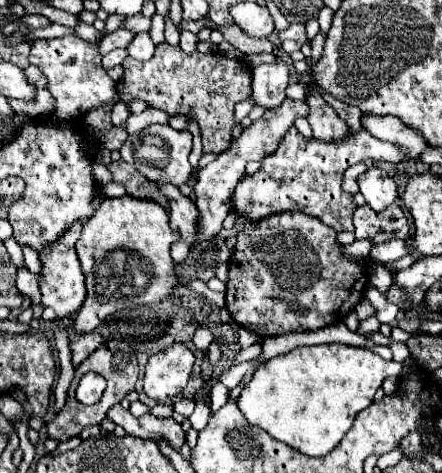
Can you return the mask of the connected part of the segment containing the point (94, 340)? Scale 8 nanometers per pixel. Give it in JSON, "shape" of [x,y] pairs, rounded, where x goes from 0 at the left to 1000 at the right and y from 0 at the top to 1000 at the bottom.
{"shape":[[[149,691],[149,708],[158,717],[158,742],[163,742],[163,776],[176,780],[176,772],[213,746],[231,729],[231,712],[217,704],[176,704],[167,691]]]}

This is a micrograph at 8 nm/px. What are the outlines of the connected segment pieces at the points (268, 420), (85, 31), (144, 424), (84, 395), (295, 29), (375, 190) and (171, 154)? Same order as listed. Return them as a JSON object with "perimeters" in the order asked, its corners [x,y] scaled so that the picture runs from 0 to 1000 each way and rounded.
{"perimeters":[[[[742,725],[742,729],[710,729],[710,734],[674,734],[652,751],[615,755],[611,763],[588,776],[570,805],[548,822],[538,844],[538,865],[552,873],[566,899],[597,907],[620,928],[652,937],[661,949],[679,953],[697,966],[733,966],[742,962],[769,928],[796,903],[805,877],[828,865],[842,848],[851,827],[860,822],[873,797],[900,797],[912,780],[912,767],[891,761],[869,763],[860,751],[833,738],[792,734],[774,725]]],[[[176,44],[176,53],[167,57],[167,70],[172,70],[176,78],[204,82],[204,87],[217,87],[217,82],[231,78],[231,74],[213,61],[213,53],[199,53],[199,49],[190,49],[190,44]]],[[[258,856],[244,865],[244,886],[271,899],[290,920],[321,924],[321,928],[344,928],[357,932],[362,924],[376,924],[380,937],[394,949],[407,949],[416,937],[416,911],[394,886],[357,886],[348,877],[321,877],[303,882],[294,869],[276,865],[271,856]]],[[[195,789],[181,801],[172,844],[190,856],[210,856],[224,848],[240,818],[240,803],[217,789]]],[[[661,49],[652,61],[643,61],[643,66],[629,66],[629,78],[633,78],[633,87],[647,87],[647,82],[665,82],[665,87],[674,87],[679,95],[697,91],[688,57],[683,57],[683,53],[674,53],[674,49]]],[[[833,353],[833,362],[810,374],[810,404],[846,446],[864,446],[896,425],[896,387],[869,357],[855,353]]],[[[335,264],[317,281],[290,285],[290,294],[271,315],[276,336],[303,345],[312,362],[321,362],[321,370],[330,370],[339,383],[385,387],[398,395],[425,387],[434,374],[434,353],[425,345],[430,319],[434,319],[434,285],[425,277],[398,277],[385,264]]]]}

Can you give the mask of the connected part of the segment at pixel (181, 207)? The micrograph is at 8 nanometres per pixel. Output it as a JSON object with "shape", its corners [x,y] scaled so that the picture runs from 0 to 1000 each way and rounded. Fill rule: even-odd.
{"shape":[[[367,395],[362,404],[385,421],[385,480],[407,493],[407,510],[389,518],[389,548],[398,556],[416,556],[425,526],[443,510],[448,497],[448,442],[430,416],[416,416],[398,395]]]}

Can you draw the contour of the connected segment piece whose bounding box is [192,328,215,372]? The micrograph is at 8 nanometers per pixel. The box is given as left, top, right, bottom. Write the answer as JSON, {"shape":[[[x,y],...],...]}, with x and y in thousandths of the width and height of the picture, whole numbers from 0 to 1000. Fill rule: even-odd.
{"shape":[[[448,693],[437,710],[434,723],[446,738],[462,746],[462,765],[455,774],[462,786],[473,774],[471,736],[486,721],[484,708],[468,693]]]}

